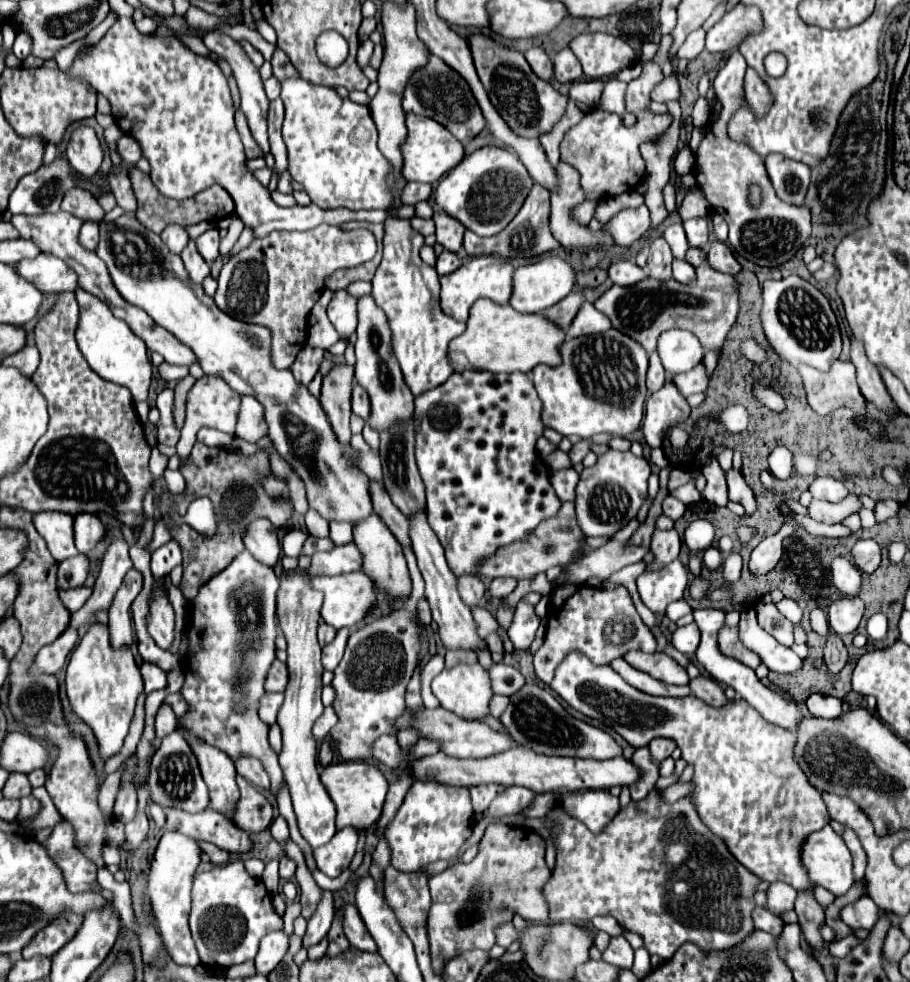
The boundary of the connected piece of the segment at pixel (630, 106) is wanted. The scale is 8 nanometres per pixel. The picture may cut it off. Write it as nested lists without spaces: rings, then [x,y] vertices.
[[[655,63],[643,66],[640,78],[632,80],[628,84],[626,92],[626,110],[636,116],[634,126],[624,126],[622,118],[614,112],[604,112],[598,108],[592,108],[584,118],[572,126],[560,144],[560,160],[570,164],[580,172],[580,186],[586,194],[586,200],[602,200],[612,198],[622,192],[628,192],[632,186],[638,186],[644,180],[646,174],[646,162],[642,156],[638,156],[640,142],[648,140],[654,134],[660,134],[668,130],[672,124],[672,114],[652,114],[646,110],[650,102],[650,93],[658,82],[662,81],[664,75],[661,68]]]

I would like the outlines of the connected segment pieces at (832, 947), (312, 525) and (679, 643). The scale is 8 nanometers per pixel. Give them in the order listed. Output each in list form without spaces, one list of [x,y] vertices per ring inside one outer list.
[[[851,933],[842,940],[829,944],[830,956],[833,958],[844,958],[860,942],[861,940]]]
[[[309,508],[305,514],[305,524],[310,535],[326,538],[329,537],[329,523],[323,519],[314,509]]]
[[[692,622],[692,624],[688,624],[688,626],[678,628],[678,630],[674,632],[674,636],[672,636],[670,642],[672,642],[672,646],[674,646],[676,650],[680,650],[682,654],[692,656],[692,654],[696,652],[698,644],[700,644],[700,630],[698,630],[698,626]]]

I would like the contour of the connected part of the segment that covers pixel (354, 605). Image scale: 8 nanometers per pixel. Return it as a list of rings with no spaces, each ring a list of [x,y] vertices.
[[[362,570],[312,578],[312,588],[324,594],[320,614],[324,622],[334,628],[358,626],[376,602],[376,596],[372,594],[372,580]]]

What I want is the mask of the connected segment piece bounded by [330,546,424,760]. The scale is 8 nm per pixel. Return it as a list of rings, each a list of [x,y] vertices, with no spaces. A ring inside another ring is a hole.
[[[404,546],[404,556],[412,578],[412,594],[406,606],[352,632],[344,658],[334,670],[332,686],[336,690],[336,700],[332,706],[338,714],[338,724],[330,734],[338,742],[338,752],[344,760],[370,760],[370,744],[382,734],[396,734],[396,730],[392,730],[392,722],[396,722],[406,708],[404,692],[416,668],[420,648],[412,614],[416,610],[416,602],[424,596],[424,580],[410,546]]]

